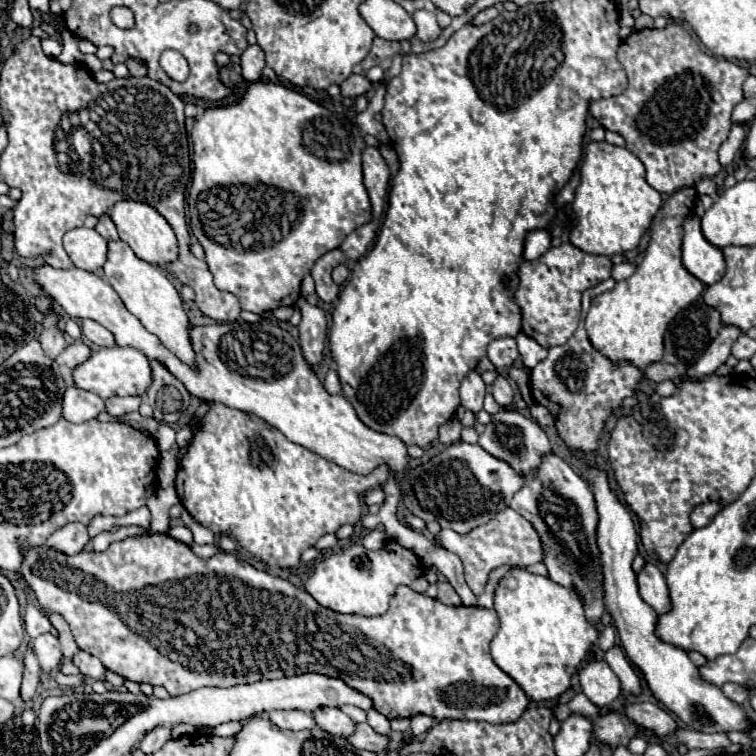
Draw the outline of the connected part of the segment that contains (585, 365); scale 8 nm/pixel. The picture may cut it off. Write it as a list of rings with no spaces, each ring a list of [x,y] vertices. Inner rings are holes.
[[[607,279],[607,281],[599,283],[597,287],[587,289],[583,293],[583,311],[581,311],[581,321],[579,321],[575,335],[565,345],[551,347],[547,359],[541,361],[529,375],[533,399],[539,405],[549,409],[549,413],[555,419],[559,437],[565,441],[565,445],[569,447],[569,451],[573,455],[575,453],[583,453],[585,457],[597,455],[599,439],[601,439],[601,433],[603,433],[603,427],[605,427],[609,415],[613,413],[613,409],[621,407],[625,397],[635,395],[637,383],[643,377],[643,373],[639,369],[635,369],[633,365],[627,365],[627,363],[615,365],[615,363],[607,361],[607,357],[603,357],[599,351],[593,349],[589,337],[585,333],[583,319],[589,311],[593,295],[611,291],[613,287],[615,287],[615,281]]]

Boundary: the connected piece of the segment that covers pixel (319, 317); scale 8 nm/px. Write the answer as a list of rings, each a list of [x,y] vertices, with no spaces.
[[[305,299],[297,301],[301,309],[301,323],[299,323],[299,345],[303,351],[305,361],[311,369],[319,369],[323,359],[323,347],[327,339],[327,319],[319,307],[309,305]]]

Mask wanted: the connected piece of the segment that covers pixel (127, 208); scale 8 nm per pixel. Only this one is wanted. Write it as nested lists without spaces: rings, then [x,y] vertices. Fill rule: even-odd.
[[[119,201],[113,205],[113,211],[109,215],[111,215],[113,223],[117,225],[119,237],[133,249],[133,253],[141,261],[161,267],[161,265],[167,265],[179,257],[179,247],[177,247],[177,239],[175,239],[173,229],[151,205],[139,203],[139,201]]]

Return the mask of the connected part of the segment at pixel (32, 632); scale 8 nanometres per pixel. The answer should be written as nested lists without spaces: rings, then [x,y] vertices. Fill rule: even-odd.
[[[29,603],[27,609],[25,609],[25,629],[27,629],[29,637],[35,639],[37,635],[47,633],[51,629],[51,621],[49,621],[49,617],[45,615],[45,611],[41,607]]]

